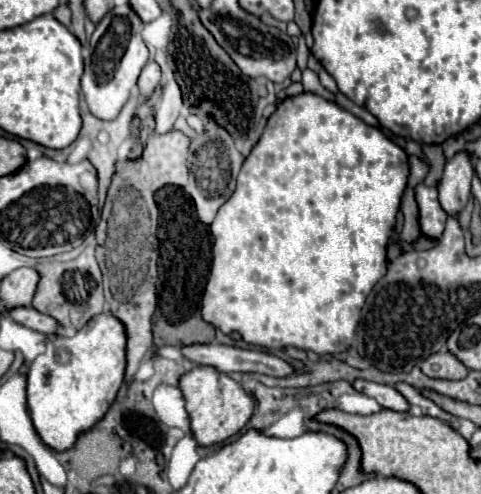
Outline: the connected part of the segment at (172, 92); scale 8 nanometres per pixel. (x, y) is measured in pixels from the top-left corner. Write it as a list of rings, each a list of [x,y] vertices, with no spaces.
[[[167,82],[163,88],[163,94],[155,106],[155,134],[167,134],[173,126],[173,122],[177,120],[181,110],[181,90],[177,86],[177,82]]]

